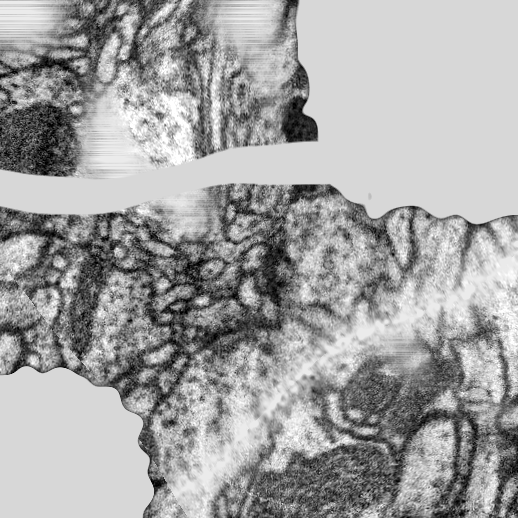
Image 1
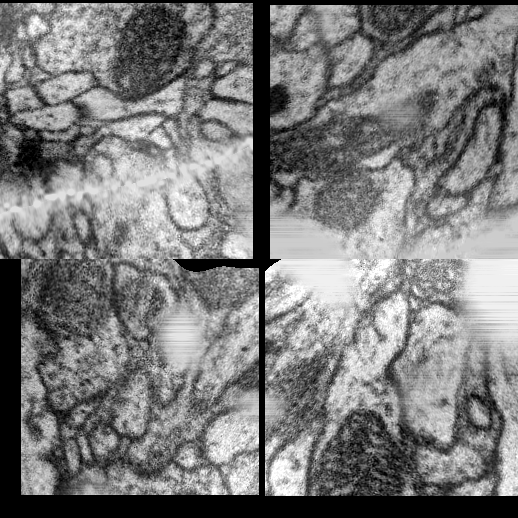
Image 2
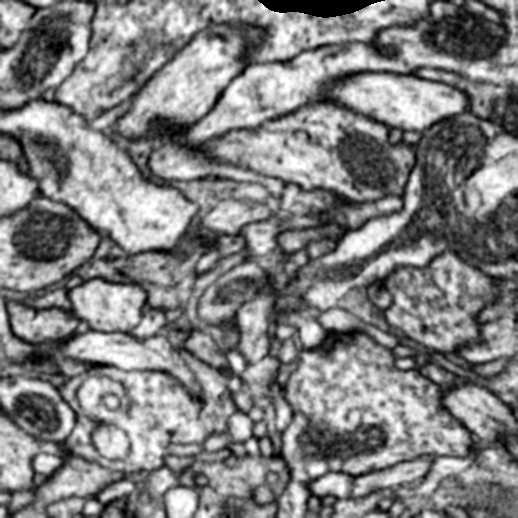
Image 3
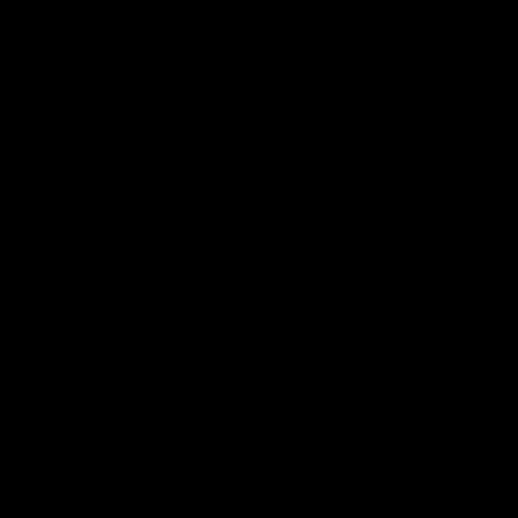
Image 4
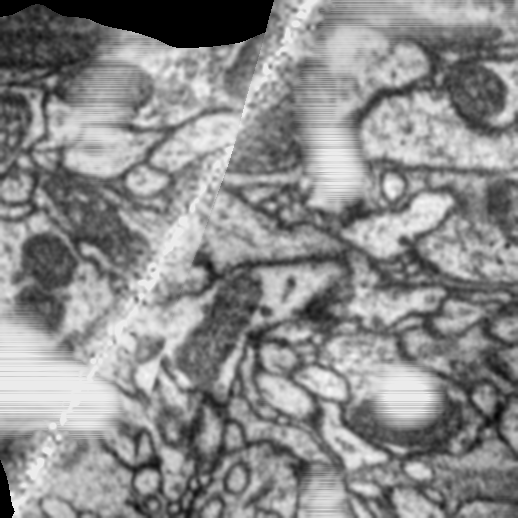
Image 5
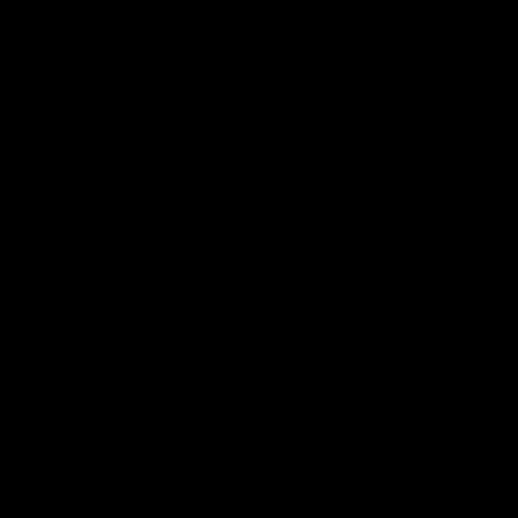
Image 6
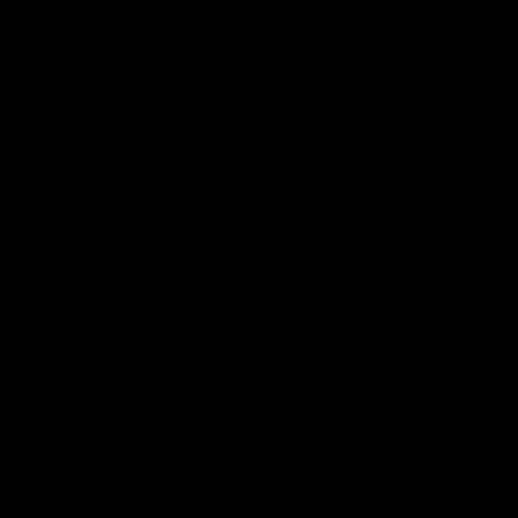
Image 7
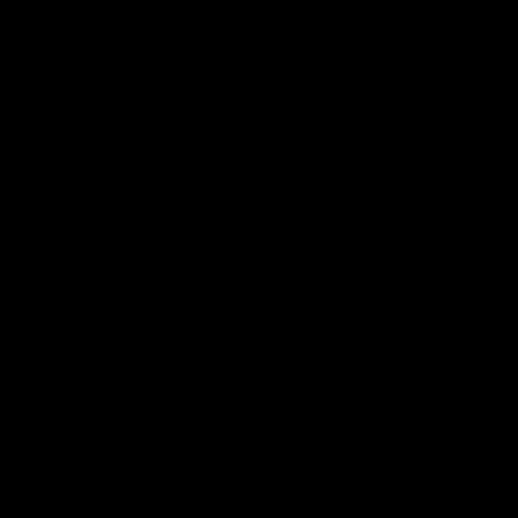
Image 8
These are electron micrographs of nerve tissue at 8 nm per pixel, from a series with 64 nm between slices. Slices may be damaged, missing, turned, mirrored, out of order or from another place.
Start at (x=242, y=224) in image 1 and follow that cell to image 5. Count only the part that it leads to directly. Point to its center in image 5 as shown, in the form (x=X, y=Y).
(x=279, y=359)

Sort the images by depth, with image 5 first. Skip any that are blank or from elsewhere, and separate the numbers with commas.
5, 2, 3, 1

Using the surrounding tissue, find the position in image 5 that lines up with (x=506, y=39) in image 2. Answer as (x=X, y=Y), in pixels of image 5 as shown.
(x=257, y=247)

